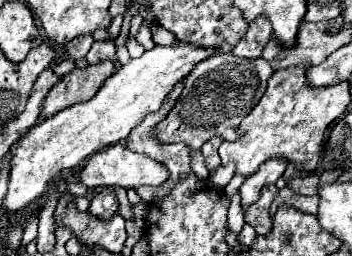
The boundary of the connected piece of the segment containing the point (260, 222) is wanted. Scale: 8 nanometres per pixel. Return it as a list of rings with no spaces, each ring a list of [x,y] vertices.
[[[267,184],[267,188],[261,190],[261,200],[257,200],[257,204],[253,204],[253,208],[245,208],[243,210],[245,222],[251,224],[257,234],[271,232],[273,220],[271,220],[271,214],[269,214],[269,206],[271,206],[275,194],[277,194],[277,186],[275,184]]]

